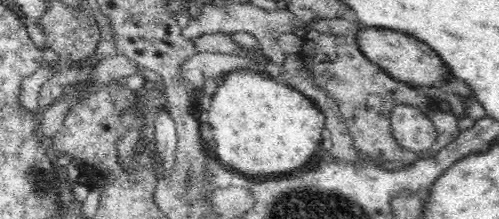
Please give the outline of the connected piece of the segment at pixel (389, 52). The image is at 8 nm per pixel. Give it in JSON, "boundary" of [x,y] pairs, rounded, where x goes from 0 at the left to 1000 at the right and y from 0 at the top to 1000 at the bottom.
{"boundary":[[[737,128],[723,137],[713,169],[717,219],[745,288],[758,292],[790,361],[808,370],[830,402],[878,397],[886,370],[906,352],[898,301],[882,269],[878,242],[850,192],[780,128]]]}

